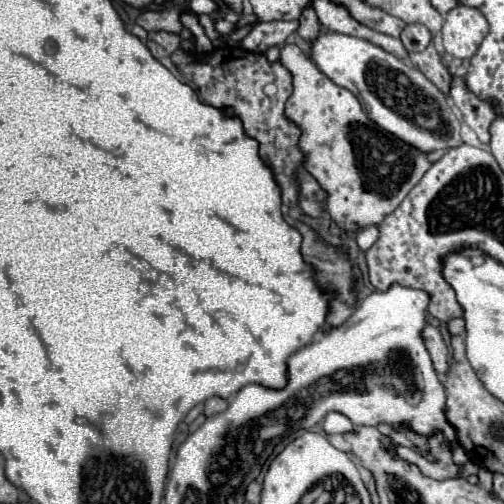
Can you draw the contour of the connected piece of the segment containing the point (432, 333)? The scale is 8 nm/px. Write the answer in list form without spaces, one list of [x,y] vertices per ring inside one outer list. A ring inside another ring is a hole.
[[[427,327],[425,333],[425,345],[431,353],[431,359],[433,359],[433,365],[437,369],[439,375],[445,375],[449,371],[449,349],[447,349],[447,343],[443,341],[443,335],[437,327]]]

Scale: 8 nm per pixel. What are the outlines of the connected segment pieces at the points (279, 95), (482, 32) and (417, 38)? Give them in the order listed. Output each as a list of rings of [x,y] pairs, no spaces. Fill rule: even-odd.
[[[215,47],[209,53],[187,53],[177,49],[171,55],[177,73],[197,87],[201,99],[213,107],[225,107],[229,115],[237,115],[243,121],[245,133],[261,143],[261,157],[273,169],[277,183],[283,191],[283,205],[293,207],[299,203],[299,179],[297,169],[305,161],[305,153],[299,149],[301,129],[297,123],[285,117],[285,101],[289,99],[293,85],[291,73],[279,63],[269,63],[265,53],[251,53],[241,47]]]
[[[457,5],[447,13],[441,33],[449,55],[457,59],[471,59],[489,33],[489,23],[479,9]]]
[[[411,23],[401,31],[401,43],[405,45],[405,49],[411,51],[423,51],[431,41],[431,33],[425,25],[421,23]]]

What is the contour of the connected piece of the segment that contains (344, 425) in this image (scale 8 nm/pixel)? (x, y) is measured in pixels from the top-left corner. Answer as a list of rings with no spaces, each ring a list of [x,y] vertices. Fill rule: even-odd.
[[[331,411],[331,413],[327,413],[325,419],[323,419],[323,429],[325,429],[325,433],[329,433],[329,435],[333,435],[333,433],[341,433],[341,435],[343,435],[343,433],[355,431],[355,425],[353,425],[351,419],[345,417],[343,413]]]

